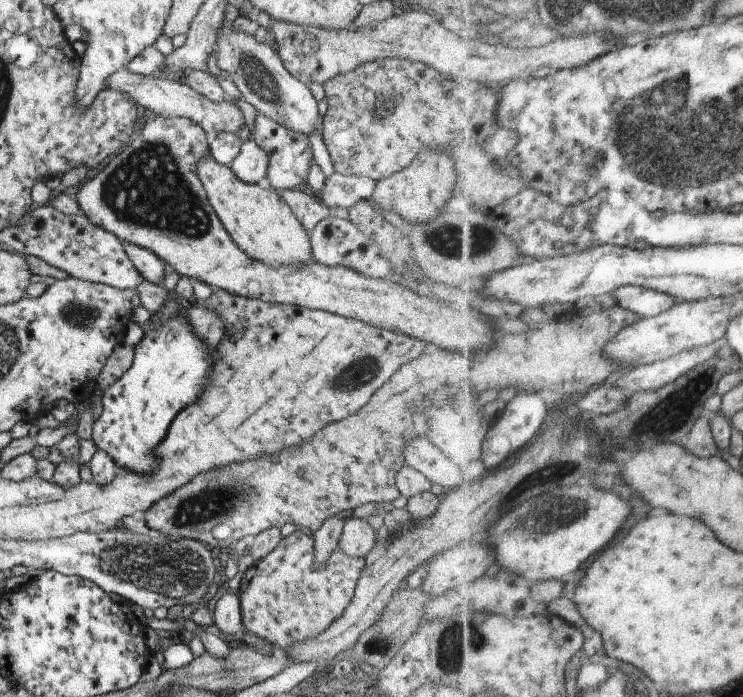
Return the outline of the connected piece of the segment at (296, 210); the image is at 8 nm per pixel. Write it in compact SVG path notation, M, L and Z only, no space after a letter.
M304 187L276 192L286 201L290 210L309 234L323 218L330 216L330 209L318 200L314 192Z

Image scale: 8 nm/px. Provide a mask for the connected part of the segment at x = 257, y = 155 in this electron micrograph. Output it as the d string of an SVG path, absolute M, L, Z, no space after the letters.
M249 139L241 146L230 168L242 182L258 185L258 182L267 176L268 161L266 152Z

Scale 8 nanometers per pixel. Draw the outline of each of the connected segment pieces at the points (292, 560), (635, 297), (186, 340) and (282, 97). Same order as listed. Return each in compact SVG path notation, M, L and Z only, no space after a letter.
M297 529L290 536L286 538L282 537L274 551L268 554L266 557L257 560L244 573L241 579L241 587L238 595L242 609L243 628L245 629L245 632L254 634L254 636L258 636L258 638L262 638L262 640L266 642L266 650L268 651L274 652L279 648L287 650L287 648L290 647L292 643L296 643L297 641L306 642L310 640L316 640L319 635L321 635L323 632L326 632L327 628L330 628L331 624L334 624L334 621L344 612L345 608L350 604L350 601L355 595L357 582L359 581L362 569L365 567L365 559L348 556L342 550L338 549L330 555L330 558L327 560L327 564L320 571L318 571L317 565L315 564L314 545L315 540L310 535L308 535L308 533L306 534L306 530Z
M628 285L615 291L620 306L641 314L645 317L655 317L659 313L672 308L674 302L679 302L673 296L654 289L638 285Z
M184 314L178 317L170 315L166 321L163 321L162 325L152 322L150 329L145 332L146 334L141 342L134 346L135 355L132 366L114 384L102 388L101 400L103 412L98 420L93 421L93 433L91 436L97 448L104 451L117 464L118 469L130 469L132 472L142 475L152 473L159 467L159 458L155 457L155 448L166 438L171 422L176 418L176 415L189 404L192 404L201 395L200 390L205 388L205 382L209 381L209 378L213 375L213 362L215 361L213 358L214 349L208 349L199 338L193 335L190 320L186 319Z
M224 24L219 32L216 41L215 56L217 65L224 72L228 72L229 79L234 82L238 90L242 93L243 98L254 106L258 113L275 120L278 124L285 126L288 130L295 133L302 133L307 138L312 132L321 132L323 129L323 116L318 111L318 103L312 95L310 88L306 83L303 83L299 78L292 76L286 67L283 65L279 54L268 43L260 43L254 39L254 36L249 36L245 33L232 32L231 24Z

